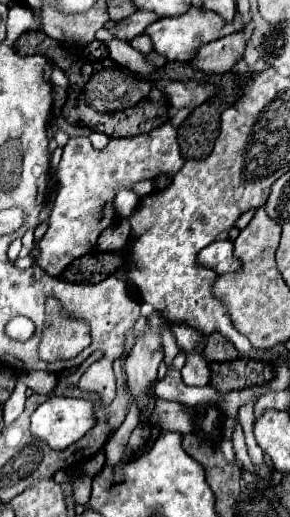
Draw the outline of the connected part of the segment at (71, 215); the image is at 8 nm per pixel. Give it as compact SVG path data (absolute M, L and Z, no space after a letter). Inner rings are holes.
M167 122L149 134L133 138L111 138L105 150L95 150L89 138L71 138L63 148L63 158L57 166L59 190L47 232L39 242L37 266L49 274L59 274L69 262L85 256L97 242L97 236L117 218L113 210L113 188L133 188L135 182L153 180L161 172L175 174L183 166L177 144L177 130Z

